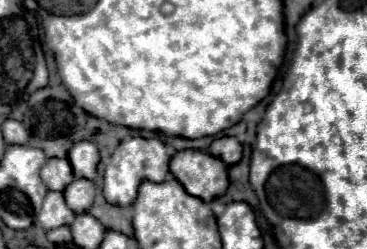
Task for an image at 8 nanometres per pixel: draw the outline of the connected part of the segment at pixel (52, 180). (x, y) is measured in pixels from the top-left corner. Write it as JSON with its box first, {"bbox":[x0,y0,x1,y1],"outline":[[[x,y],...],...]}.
{"bbox":[40,158,74,192],"outline":[[[50,158],[42,168],[40,176],[50,190],[60,190],[60,192],[74,180],[72,166],[68,164],[66,158]]]}

